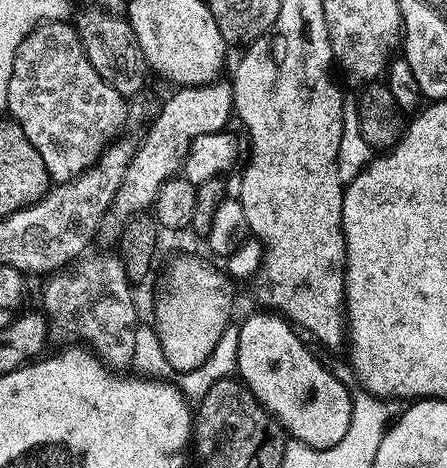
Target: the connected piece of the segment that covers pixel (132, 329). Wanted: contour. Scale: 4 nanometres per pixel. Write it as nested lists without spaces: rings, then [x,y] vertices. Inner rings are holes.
[[[87,251],[69,265],[55,269],[45,278],[42,305],[47,318],[66,333],[79,337],[111,367],[126,367],[138,350],[138,309],[134,306],[132,283],[117,252]]]

